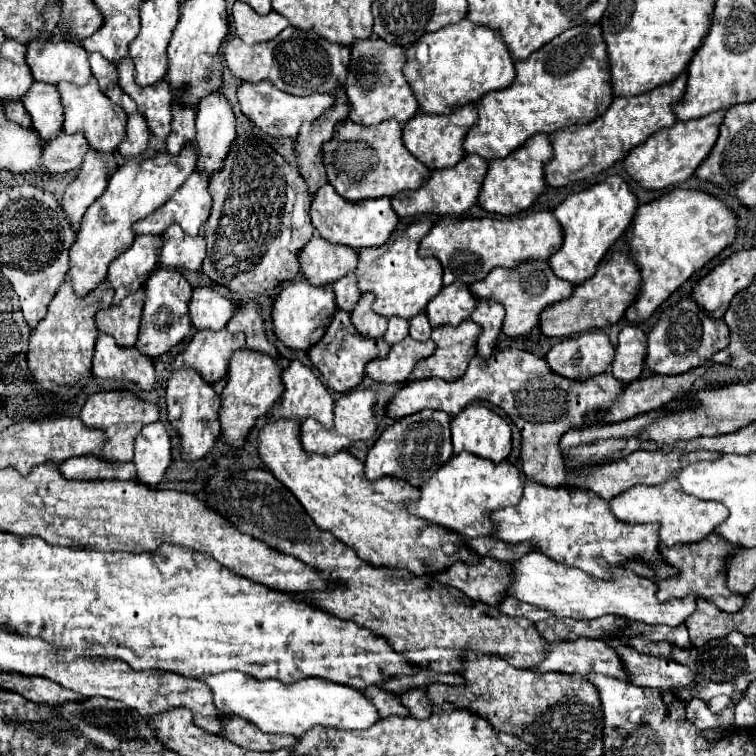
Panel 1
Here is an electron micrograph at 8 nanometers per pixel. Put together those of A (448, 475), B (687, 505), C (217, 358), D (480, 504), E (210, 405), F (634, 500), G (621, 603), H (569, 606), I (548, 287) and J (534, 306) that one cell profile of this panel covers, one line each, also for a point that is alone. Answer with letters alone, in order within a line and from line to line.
A D
B F
C
E
G H
I J

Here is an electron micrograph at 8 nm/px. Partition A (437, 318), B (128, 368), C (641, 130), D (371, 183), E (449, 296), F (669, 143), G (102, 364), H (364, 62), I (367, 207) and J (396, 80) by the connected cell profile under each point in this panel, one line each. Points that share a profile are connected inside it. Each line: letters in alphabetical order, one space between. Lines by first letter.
A E
B G
C
D
F
H J
I

